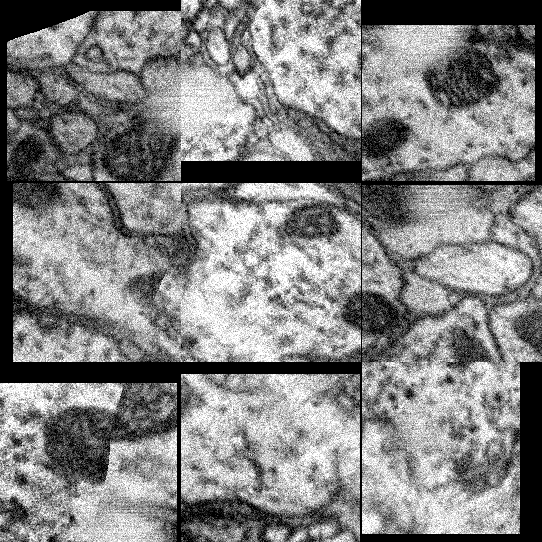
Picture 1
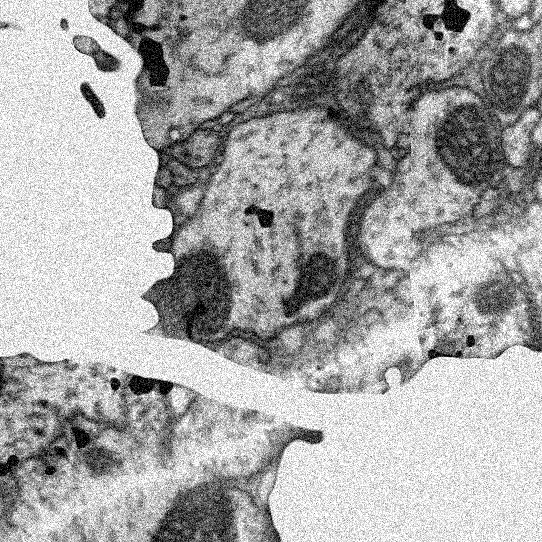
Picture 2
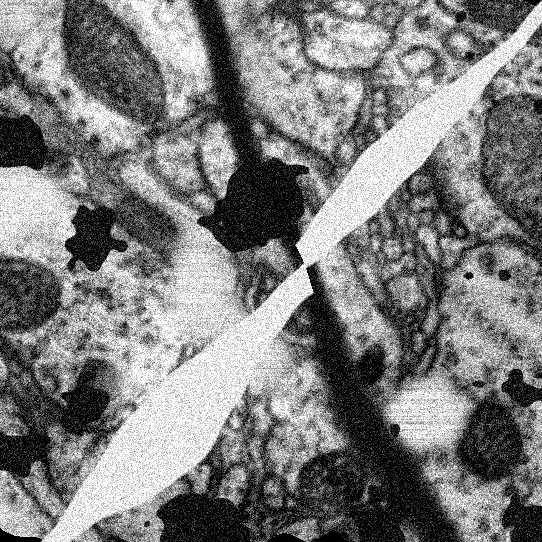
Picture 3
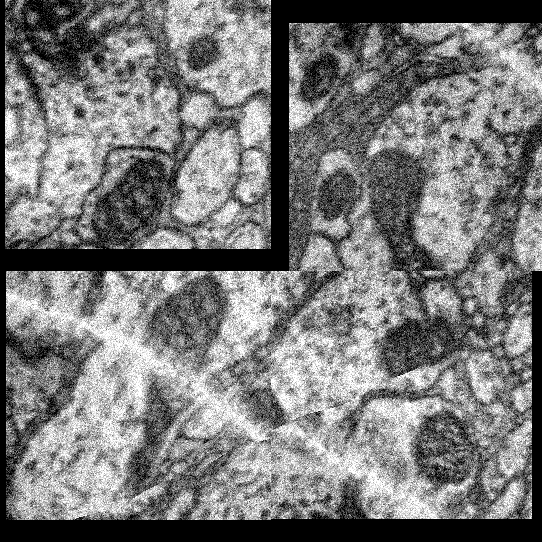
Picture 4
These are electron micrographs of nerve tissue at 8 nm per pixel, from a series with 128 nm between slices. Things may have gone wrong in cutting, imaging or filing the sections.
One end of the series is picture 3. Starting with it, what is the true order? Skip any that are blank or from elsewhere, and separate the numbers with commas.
3, 2, 1, 4

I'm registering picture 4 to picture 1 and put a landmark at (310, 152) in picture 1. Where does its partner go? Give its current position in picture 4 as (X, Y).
(368, 84)

